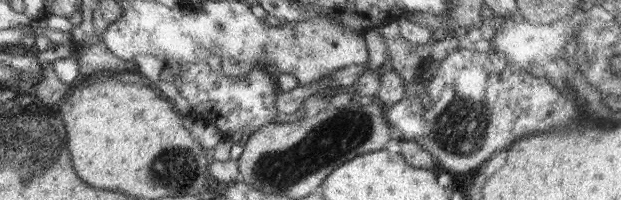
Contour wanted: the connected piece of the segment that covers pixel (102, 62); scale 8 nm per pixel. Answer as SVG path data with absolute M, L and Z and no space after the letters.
M98 43L80 52L77 63L80 73L84 75L94 74L95 71L104 73L138 72L138 65L135 60L125 61L113 53L107 59L107 52L105 53Z

